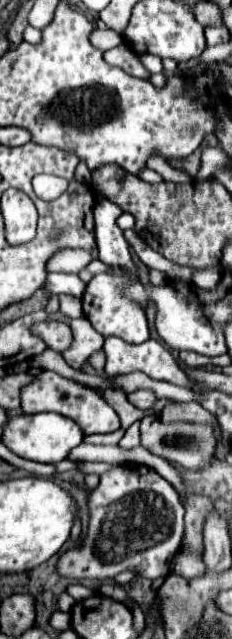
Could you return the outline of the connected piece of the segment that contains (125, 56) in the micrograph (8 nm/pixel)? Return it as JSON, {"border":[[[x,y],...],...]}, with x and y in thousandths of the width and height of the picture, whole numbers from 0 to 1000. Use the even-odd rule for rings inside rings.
{"border":[[[517,69],[517,72],[483,75],[483,78],[466,78],[448,85],[448,94],[466,100],[483,100],[483,103],[509,103],[509,106],[543,110],[543,116],[569,116],[586,122],[638,122],[647,119],[647,113],[612,103],[595,88],[543,69]]]}

